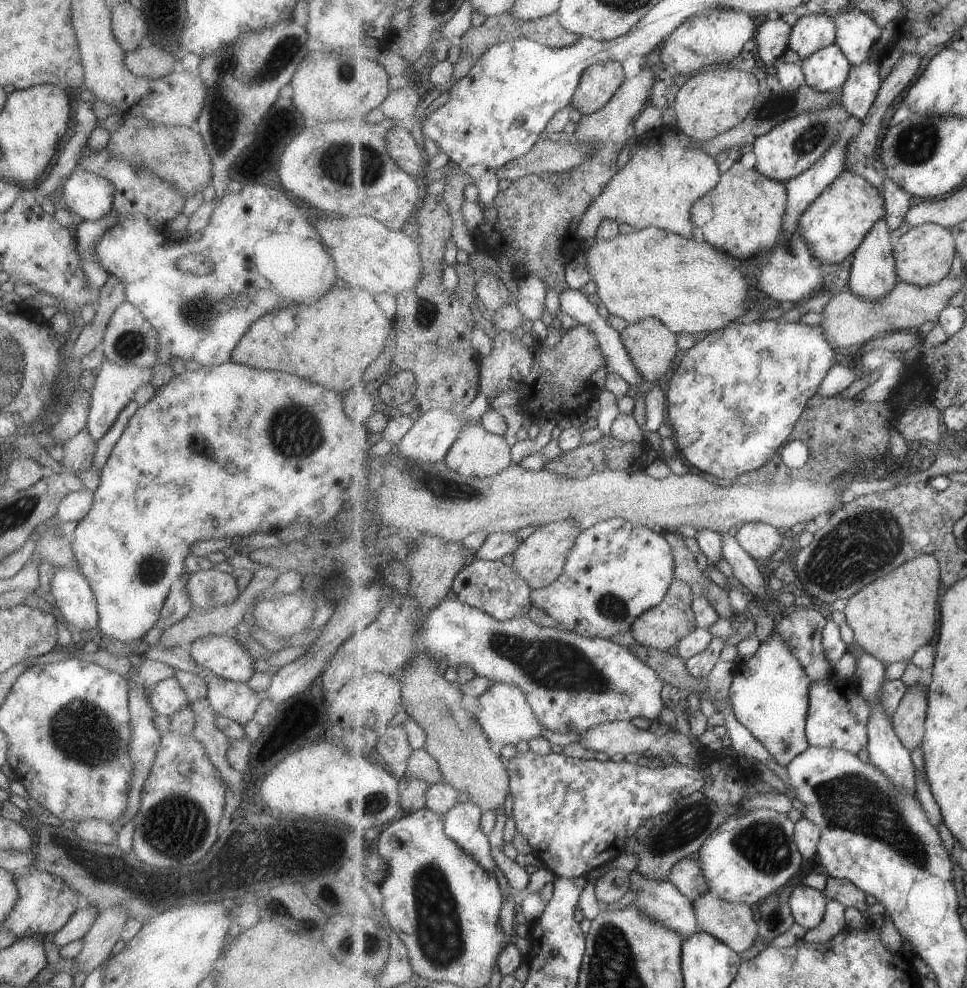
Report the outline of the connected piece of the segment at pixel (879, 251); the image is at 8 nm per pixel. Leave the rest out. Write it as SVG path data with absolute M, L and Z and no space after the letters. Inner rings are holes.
M886 218L878 220L876 226L869 232L865 242L861 244L854 255L855 261L851 268L850 290L867 299L875 301L885 299L885 296L888 296L897 287L900 279L897 271L895 246L892 242L892 230Z

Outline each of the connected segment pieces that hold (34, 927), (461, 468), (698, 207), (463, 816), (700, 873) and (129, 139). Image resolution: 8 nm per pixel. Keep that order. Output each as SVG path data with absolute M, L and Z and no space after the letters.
M38 868L32 869L32 874L28 878L15 879L19 897L14 910L2 923L2 926L18 937L56 934L70 920L78 906L76 892L60 877Z
M476 421L468 425L457 438L457 442L449 452L444 462L456 472L469 477L489 477L509 469L514 462L512 458L512 446L504 435L490 432L482 421Z
M737 160L737 163L728 172L723 173L718 186L694 205L693 221L698 228L703 230L706 240L710 241L710 244L713 244L717 249L741 260L756 258L754 262L757 262L770 256L779 243L788 203L787 183L766 176L756 167L744 170L744 166Z
M470 800L467 803L458 803L448 814L446 832L462 845L471 856L478 858L489 873L496 870L496 858L492 854L490 836L483 829L484 810L479 804Z
M698 855L683 858L674 868L669 878L694 903L711 890L703 862Z
M128 113L124 124L113 131L107 146L115 155L126 157L136 167L148 167L171 182L187 196L211 183L211 158L202 137L191 127L152 124L148 119Z

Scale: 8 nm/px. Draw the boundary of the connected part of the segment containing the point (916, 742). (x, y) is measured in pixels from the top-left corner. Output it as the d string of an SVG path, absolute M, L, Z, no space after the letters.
M909 687L901 707L893 716L894 727L903 743L912 751L924 742L929 717L929 688Z

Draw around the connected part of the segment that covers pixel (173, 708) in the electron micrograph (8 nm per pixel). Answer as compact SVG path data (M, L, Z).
M176 677L161 680L148 696L151 707L158 715L174 716L190 704L186 691Z

